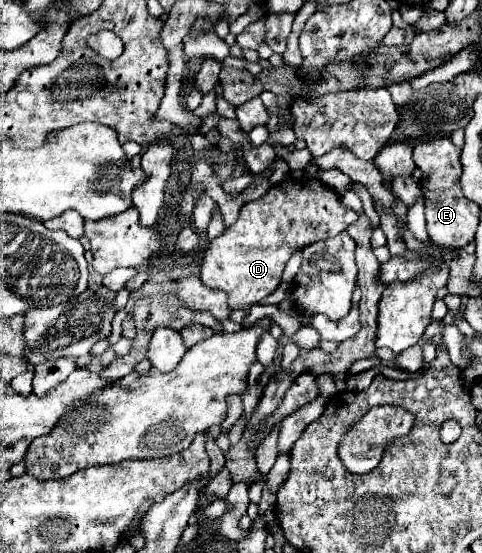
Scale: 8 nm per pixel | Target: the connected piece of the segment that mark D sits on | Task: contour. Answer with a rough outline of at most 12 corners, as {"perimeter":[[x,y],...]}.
{"perimeter":[[320,179],[246,203],[202,253],[200,279],[248,309],[296,249],[358,215]]}

